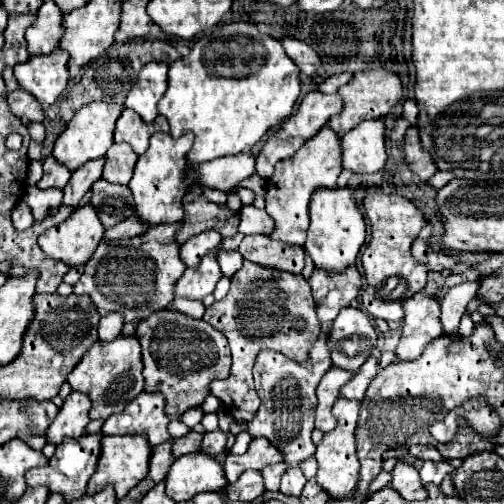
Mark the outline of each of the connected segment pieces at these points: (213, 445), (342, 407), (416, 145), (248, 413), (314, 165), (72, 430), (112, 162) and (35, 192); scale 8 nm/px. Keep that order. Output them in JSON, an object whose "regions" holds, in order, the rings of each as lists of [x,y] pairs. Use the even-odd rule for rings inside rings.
{"regions":[[[[220,428],[214,432],[208,432],[208,434],[204,434],[204,440],[202,440],[202,452],[216,456],[226,450],[226,440],[228,440],[228,436]]],[[[338,398],[332,414],[336,414],[338,418],[338,426],[332,432],[326,432],[322,442],[318,444],[316,450],[316,460],[318,460],[318,474],[316,480],[320,482],[320,486],[324,486],[324,490],[328,490],[328,494],[332,494],[332,498],[338,496],[350,496],[358,484],[358,472],[360,472],[360,462],[356,456],[356,420],[358,420],[358,410],[360,410],[360,400],[346,400],[346,398]]],[[[416,126],[408,128],[406,138],[404,138],[404,152],[406,152],[406,162],[410,164],[410,170],[418,174],[424,182],[430,180],[430,176],[438,170],[430,152],[422,148],[420,144],[420,132]]],[[[244,262],[242,270],[234,274],[226,298],[206,308],[204,322],[218,328],[228,338],[228,344],[232,348],[230,378],[212,382],[210,394],[220,398],[224,410],[238,422],[250,422],[260,406],[260,398],[254,390],[254,380],[252,380],[252,366],[258,350],[268,344],[274,344],[274,348],[286,354],[288,358],[296,362],[304,362],[304,358],[308,358],[308,350],[312,342],[320,334],[316,304],[308,282],[302,276],[276,274],[276,270],[264,270],[262,266],[252,266],[252,262]],[[298,316],[302,316],[308,322],[304,334],[296,334],[292,330],[292,318]]],[[[326,124],[314,138],[310,138],[292,158],[280,160],[272,178],[266,182],[266,212],[276,220],[276,230],[270,238],[304,244],[308,230],[308,202],[318,188],[336,188],[342,172],[340,164],[340,136]]],[[[74,390],[64,400],[64,406],[60,408],[52,426],[48,428],[48,442],[50,444],[60,444],[66,438],[78,440],[80,436],[84,436],[86,426],[90,422],[88,412],[90,412],[90,398],[86,394]]],[[[126,142],[112,144],[106,154],[106,166],[102,174],[104,180],[114,184],[128,184],[134,174],[136,160],[138,160],[138,154],[134,154],[134,150]]],[[[28,186],[22,200],[32,208],[32,214],[36,218],[36,222],[40,222],[42,218],[46,218],[48,210],[62,206],[62,196],[64,196],[64,192],[58,190],[58,188],[40,190],[38,186]]]]}

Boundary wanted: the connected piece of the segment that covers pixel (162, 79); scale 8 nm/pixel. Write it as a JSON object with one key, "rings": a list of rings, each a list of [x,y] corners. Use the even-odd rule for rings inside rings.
{"rings":[[[166,62],[146,64],[138,74],[138,82],[132,86],[126,98],[126,108],[136,110],[148,124],[154,122],[154,118],[158,116],[156,104],[166,92],[166,72],[168,72]]]}

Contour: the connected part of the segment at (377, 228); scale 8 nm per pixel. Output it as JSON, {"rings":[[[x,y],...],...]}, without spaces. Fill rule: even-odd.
{"rings":[[[376,194],[364,198],[364,210],[372,226],[372,238],[362,254],[362,268],[366,276],[366,288],[362,294],[362,306],[374,316],[386,322],[400,322],[404,318],[402,302],[412,298],[426,286],[428,268],[418,262],[410,246],[418,238],[422,226],[426,226],[426,216],[404,196],[398,194]]]}

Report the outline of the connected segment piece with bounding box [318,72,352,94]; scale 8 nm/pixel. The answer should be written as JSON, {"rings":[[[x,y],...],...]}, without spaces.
{"rings":[[[342,72],[342,74],[334,74],[334,76],[330,76],[330,78],[326,78],[322,84],[320,84],[320,92],[324,92],[324,94],[334,94],[340,86],[344,86],[344,84],[348,84],[350,82],[350,78],[352,78],[352,74],[350,72]]]}

